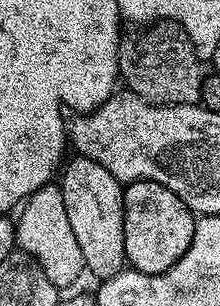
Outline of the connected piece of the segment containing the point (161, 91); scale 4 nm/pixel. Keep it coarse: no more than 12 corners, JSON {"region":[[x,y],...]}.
{"region":[[171,20],[120,44],[123,85],[155,106],[200,102],[201,59]]}

